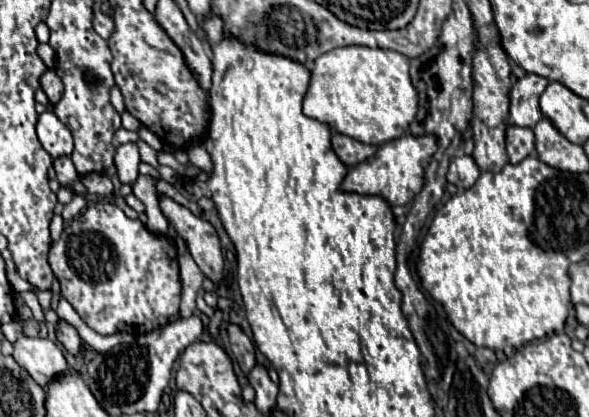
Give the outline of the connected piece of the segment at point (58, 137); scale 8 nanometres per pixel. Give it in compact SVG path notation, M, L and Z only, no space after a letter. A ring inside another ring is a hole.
M44 111L38 117L36 131L42 147L50 153L52 159L70 157L70 153L74 151L74 139L68 125L64 125L52 111Z

